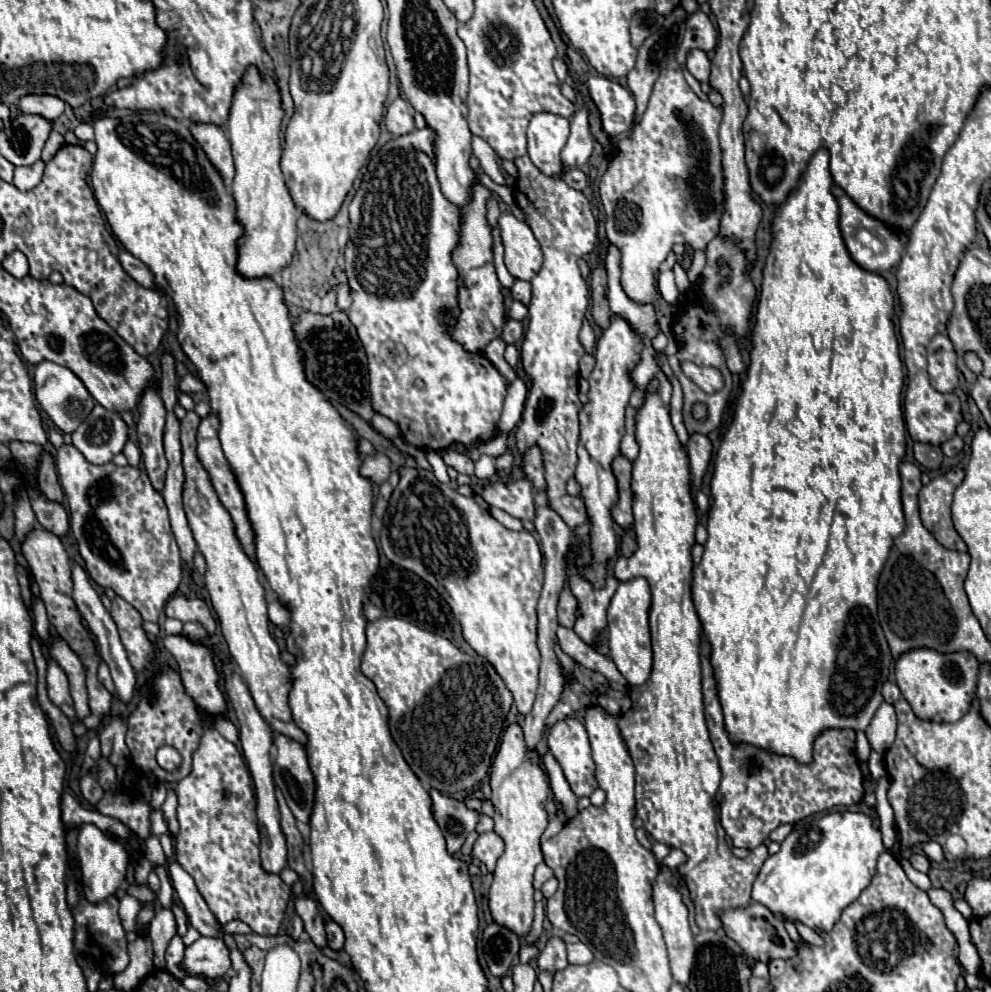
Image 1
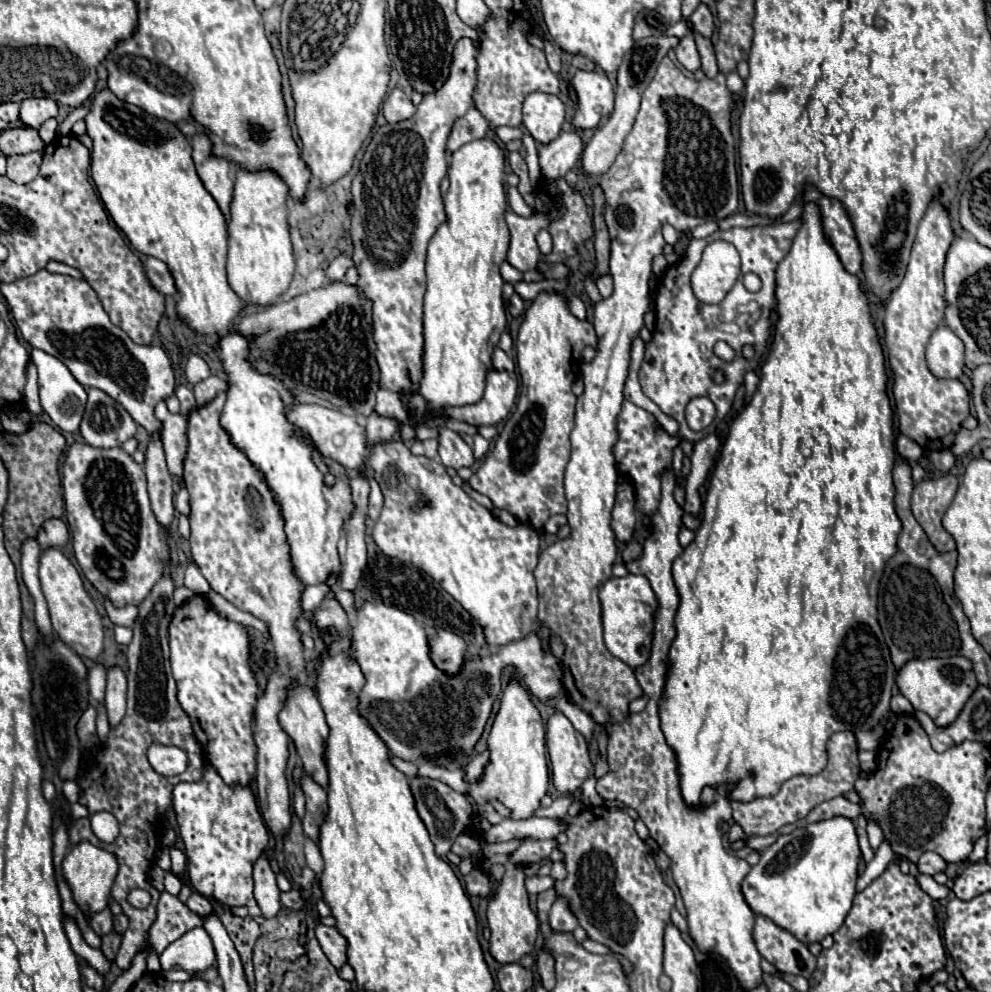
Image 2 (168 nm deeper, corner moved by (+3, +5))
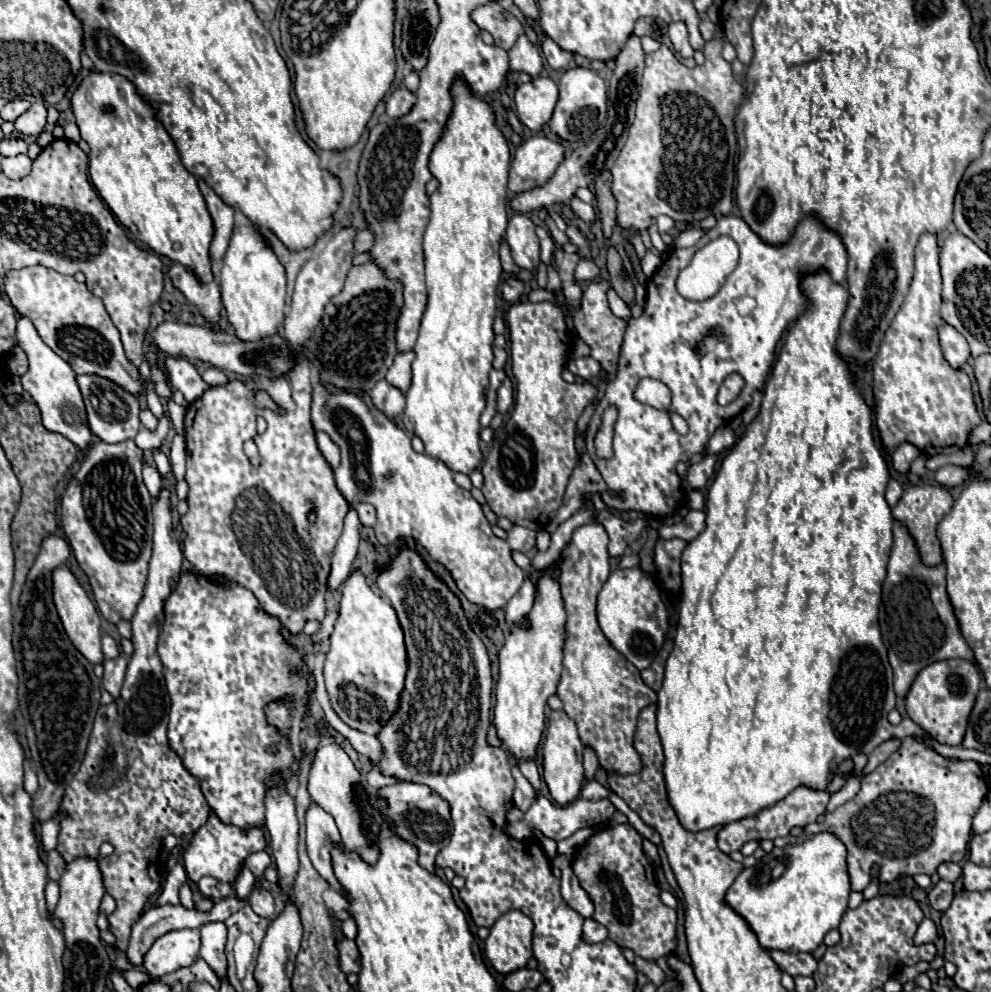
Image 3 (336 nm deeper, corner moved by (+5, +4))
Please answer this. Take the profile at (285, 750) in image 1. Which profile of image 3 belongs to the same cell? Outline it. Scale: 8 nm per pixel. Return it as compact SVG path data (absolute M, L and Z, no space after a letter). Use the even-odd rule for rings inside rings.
M313 802L305 814L305 826L307 826L307 854L315 870L337 892L341 892L341 886L337 884L337 880L333 880L333 868L331 868L331 856L329 856L329 844L333 844L333 840L341 840L341 834L337 830L333 816Z

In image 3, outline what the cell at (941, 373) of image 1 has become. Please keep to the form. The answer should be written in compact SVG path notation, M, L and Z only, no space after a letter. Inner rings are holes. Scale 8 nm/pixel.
M945 324L945 326L939 328L939 344L941 344L945 360L953 368L961 368L963 364L967 364L967 360L969 360L969 344L953 326Z

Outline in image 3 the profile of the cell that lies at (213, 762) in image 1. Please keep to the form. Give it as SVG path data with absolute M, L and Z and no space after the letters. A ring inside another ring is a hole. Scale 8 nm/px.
M211 810L209 820L193 834L189 846L185 848L183 864L185 864L185 870L193 882L199 882L203 876L213 876L223 884L235 886L237 874L239 874L245 858L253 852L265 850L265 846L267 846L267 840L265 840L265 834L261 828L257 828L257 826L239 828L233 824L225 824Z

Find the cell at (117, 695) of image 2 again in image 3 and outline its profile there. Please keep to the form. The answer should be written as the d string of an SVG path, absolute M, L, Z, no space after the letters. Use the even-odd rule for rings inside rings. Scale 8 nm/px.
M123 656L113 658L113 660L105 660L105 674L103 674L103 688L117 700L119 698L119 690L123 686L123 678L125 678L125 668L127 668L127 660Z

